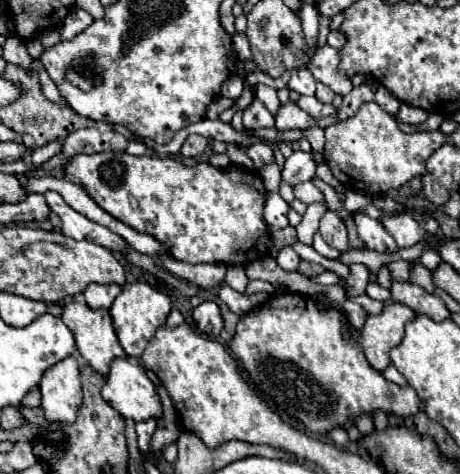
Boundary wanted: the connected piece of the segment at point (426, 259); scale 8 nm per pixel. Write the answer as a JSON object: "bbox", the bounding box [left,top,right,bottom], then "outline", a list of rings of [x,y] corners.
{"bbox":[420,250,442,272],"outline":[[[424,250],[422,256],[420,256],[420,262],[432,272],[432,270],[436,270],[436,266],[440,266],[442,258],[440,258],[440,254],[436,250]]]}

